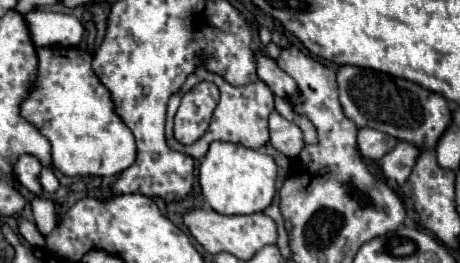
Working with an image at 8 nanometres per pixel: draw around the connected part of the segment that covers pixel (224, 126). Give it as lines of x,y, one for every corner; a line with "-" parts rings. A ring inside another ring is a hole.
201,66
201,68
197,68
195,74
191,74
191,76
187,78
187,82
183,84
183,88
181,88
177,94
173,94
171,100
169,100
167,104
165,121
167,142
169,142
169,146
171,146
173,150
179,150
179,152
191,154
191,156
197,158
197,160
205,156
205,152
209,150
209,144
215,142
215,140
221,140
221,142
233,142
233,144
241,144
241,146
247,146
247,148
255,148
255,150
259,150
259,148
263,148
263,146
269,142
269,124
267,124
267,120
269,120
269,116
271,116
273,110
275,110
275,106
273,106
273,92
269,90
269,86
267,86
263,80
257,80
257,82
251,82
251,84
247,84
247,86
235,88
235,86
231,86
229,82
225,82
221,76
217,76
217,74
209,74
209,72
-
203,80
211,80
211,82
217,84
217,88
219,88
219,92
221,92
221,100
219,100
219,104
217,104
217,108
215,108
215,112
213,112
213,118
211,118
211,126
209,126
209,130
207,130
207,132
205,132
195,144
191,144
191,146
183,146
183,144
179,144
179,142
175,140
175,136
173,136
174,116
179,108
181,96
185,94
185,88
193,88
195,84
199,84
199,82
203,82

